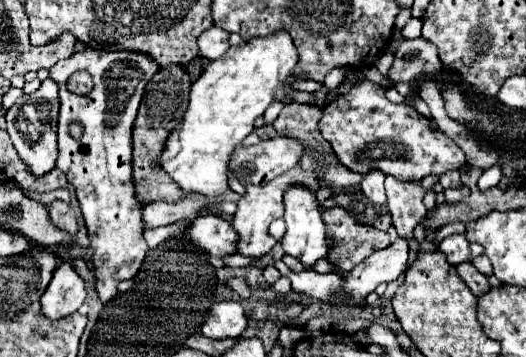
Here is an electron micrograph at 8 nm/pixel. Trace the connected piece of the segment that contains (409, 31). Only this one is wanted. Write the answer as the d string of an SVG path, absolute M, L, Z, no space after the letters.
M410 18L410 22L402 30L402 36L404 38L418 38L420 32L422 32L422 20L420 18Z

